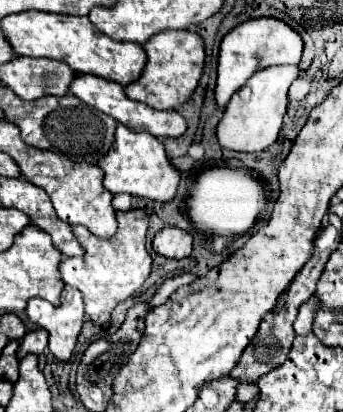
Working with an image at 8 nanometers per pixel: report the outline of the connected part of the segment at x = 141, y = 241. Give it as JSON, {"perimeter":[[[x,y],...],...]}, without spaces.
{"perimeter":[[[119,210],[115,212],[115,216],[119,228],[117,234],[107,240],[93,236],[85,226],[73,226],[73,234],[77,236],[85,254],[81,258],[63,258],[59,264],[63,282],[81,290],[85,312],[95,324],[109,322],[111,310],[125,298],[133,296],[143,286],[143,282],[151,272],[151,256],[147,254],[145,248],[145,232],[149,216],[143,210],[127,210],[127,212]]]}

